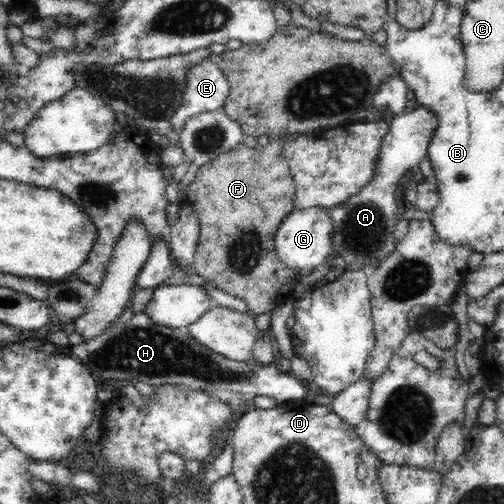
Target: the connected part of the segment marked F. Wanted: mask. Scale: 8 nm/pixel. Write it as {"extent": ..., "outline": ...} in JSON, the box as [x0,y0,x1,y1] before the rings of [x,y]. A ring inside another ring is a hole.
{"extent":[185,135,298,316],"outline":[[[280,135],[270,139],[266,146],[249,148],[244,143],[220,153],[214,160],[205,161],[188,184],[185,204],[194,209],[200,223],[198,246],[195,250],[194,272],[213,287],[246,301],[252,316],[272,312],[293,299],[293,284],[298,274],[281,262],[275,250],[275,236],[280,223],[295,208],[296,185],[291,165],[284,159],[285,138]]]}

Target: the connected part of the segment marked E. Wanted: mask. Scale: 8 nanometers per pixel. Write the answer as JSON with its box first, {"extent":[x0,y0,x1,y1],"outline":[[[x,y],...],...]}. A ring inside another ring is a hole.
{"extent":[171,56,231,134],"outline":[[[210,56],[186,74],[186,90],[181,105],[171,118],[174,132],[180,134],[192,116],[222,109],[231,91],[231,83]]]}

